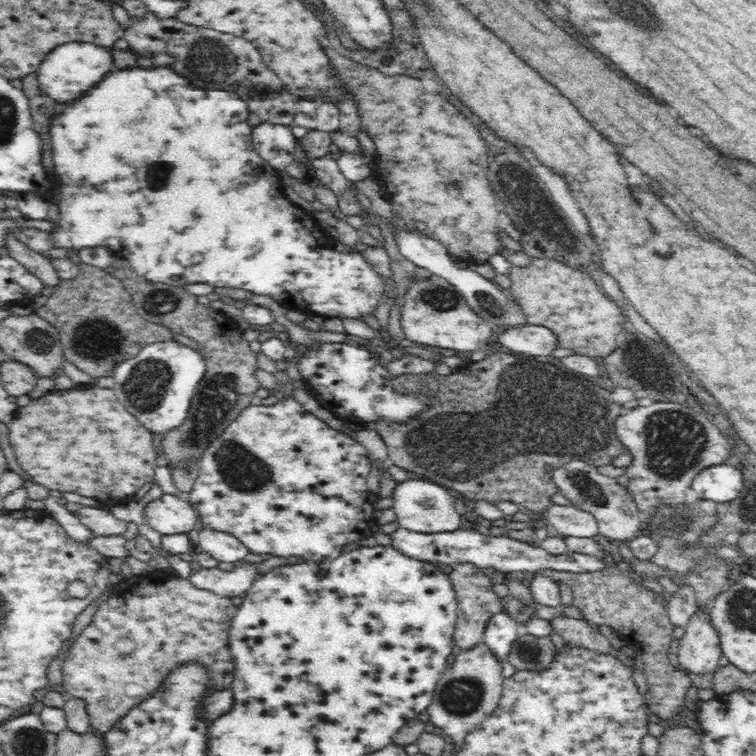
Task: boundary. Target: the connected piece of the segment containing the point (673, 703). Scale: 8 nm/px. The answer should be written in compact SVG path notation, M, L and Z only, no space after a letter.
M606 564L606 568L596 570L596 572L556 572L556 570L540 570L542 576L552 578L554 582L562 580L564 584L570 586L572 590L572 604L578 606L578 610L584 614L584 620L612 626L618 634L632 636L636 642L652 642L656 644L648 664L642 666L642 672L648 680L648 690L646 690L646 700L650 706L650 712L658 714L660 720L674 720L674 716L684 716L688 714L686 710L686 690L692 684L690 678L684 674L676 672L676 668L668 662L666 658L666 646L660 646L662 640L666 640L666 634L674 628L674 624L668 618L668 610L662 602L662 596L652 594L646 588L638 588L632 584L628 576L622 576L618 572L618 566Z

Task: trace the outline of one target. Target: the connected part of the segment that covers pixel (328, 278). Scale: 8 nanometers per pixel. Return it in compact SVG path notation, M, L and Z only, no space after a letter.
M172 66L122 68L122 70L114 70L112 74L106 74L102 82L98 84L92 90L84 92L82 98L76 98L76 102L62 104L62 108L54 112L50 120L52 154L56 154L52 164L56 172L54 176L58 176L60 220L58 220L58 226L46 234L50 236L50 242L54 248L66 248L74 252L84 248L110 248L116 254L116 258L128 260L132 268L152 284L170 284L170 286L174 284L178 288L186 288L192 282L208 282L216 288L218 286L244 288L246 292L252 292L252 294L272 296L274 300L280 300L280 304L284 306L302 308L302 312L312 310L312 312L318 312L318 316L326 316L326 318L328 316L356 318L370 312L376 306L380 290L386 286L384 280L372 270L372 266L362 258L362 254L334 252L334 242L326 238L324 228L314 220L314 216L286 198L280 172L268 166L254 150L254 144L252 144L254 128L248 126L250 108L242 96L228 90L204 90L196 86L194 82L190 82L188 78L174 72Z

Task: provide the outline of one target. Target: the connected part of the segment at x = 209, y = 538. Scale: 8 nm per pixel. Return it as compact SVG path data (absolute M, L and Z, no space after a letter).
M208 528L200 530L200 548L220 562L234 562L234 564L250 554L250 550L242 542L238 542L238 538L234 538L232 534Z

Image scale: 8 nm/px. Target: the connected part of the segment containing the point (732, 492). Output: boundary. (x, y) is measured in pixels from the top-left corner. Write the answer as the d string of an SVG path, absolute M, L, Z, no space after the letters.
M728 464L706 468L692 480L692 490L698 494L698 500L712 500L718 504L734 500L742 488L742 472Z

